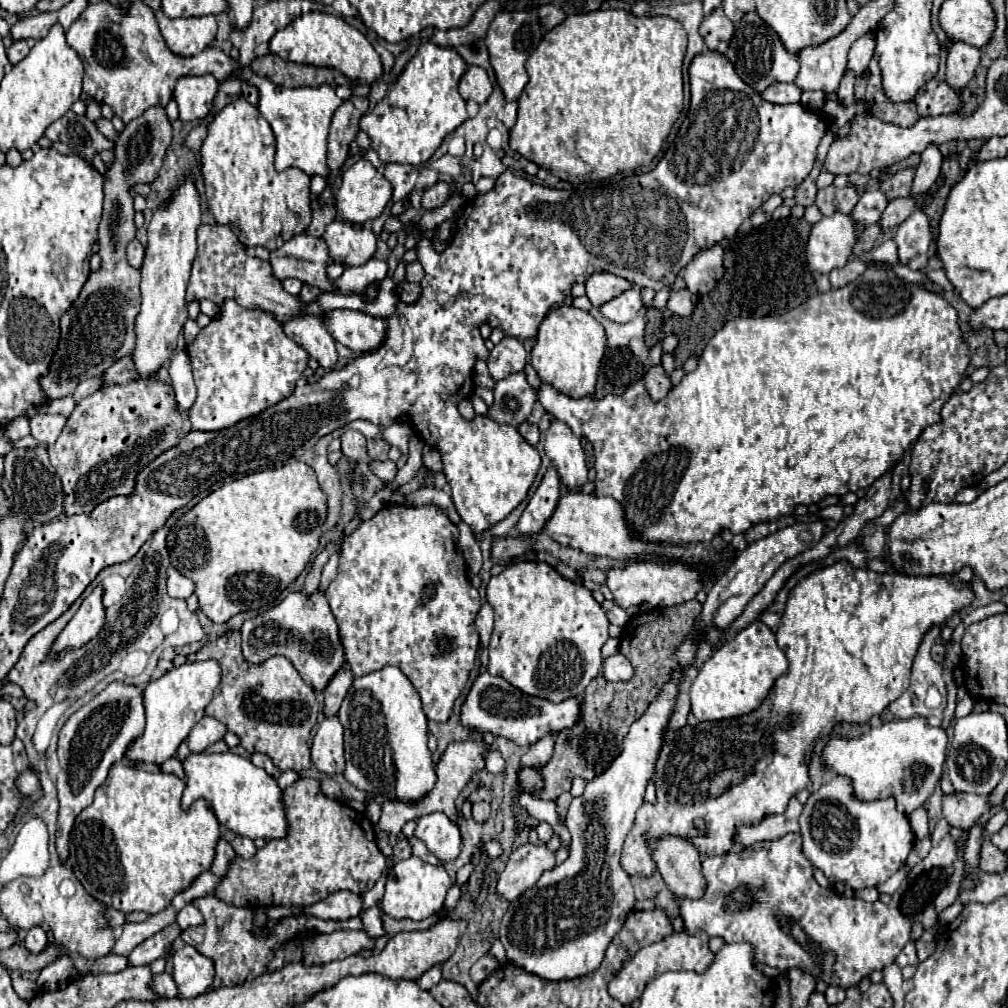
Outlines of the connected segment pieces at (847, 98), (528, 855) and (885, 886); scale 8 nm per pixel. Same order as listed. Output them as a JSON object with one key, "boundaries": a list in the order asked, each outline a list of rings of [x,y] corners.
{"boundaries":[[[[846,71],[844,77],[842,77],[842,83],[840,83],[838,91],[836,91],[844,107],[848,107],[854,101],[854,81],[856,81],[854,71]]],[[[546,843],[540,845],[522,845],[512,851],[506,869],[498,881],[498,893],[514,901],[518,899],[528,887],[532,887],[544,871],[554,869],[556,865],[556,851],[552,851]]],[[[905,864],[894,874],[888,881],[877,885],[876,889],[879,893],[886,893],[892,895],[902,885],[903,881],[907,878],[907,871]]]]}

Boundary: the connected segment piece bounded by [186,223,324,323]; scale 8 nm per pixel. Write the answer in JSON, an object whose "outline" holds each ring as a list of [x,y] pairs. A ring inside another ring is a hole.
{"outline":[[[202,225],[198,229],[198,253],[192,265],[192,275],[186,289],[186,303],[210,299],[216,305],[222,305],[226,299],[234,299],[240,307],[266,311],[274,315],[280,323],[288,323],[298,315],[314,315],[322,319],[322,307],[316,301],[304,303],[298,297],[286,293],[282,283],[274,279],[272,267],[260,257],[246,253],[246,247],[238,241],[238,235],[226,225]]]}

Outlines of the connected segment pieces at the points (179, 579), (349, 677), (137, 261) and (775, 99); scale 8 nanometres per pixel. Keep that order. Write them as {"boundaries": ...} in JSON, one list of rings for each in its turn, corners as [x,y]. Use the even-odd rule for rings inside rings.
{"boundaries":[[[[168,567],[168,595],[176,599],[188,599],[194,593],[194,583],[180,575],[174,567]]],[[[342,667],[342,671],[338,671],[338,675],[334,675],[334,679],[330,679],[330,683],[324,689],[324,713],[326,715],[338,713],[342,699],[346,697],[352,681],[354,681],[354,675],[350,673],[348,667]]],[[[134,239],[134,241],[128,245],[128,263],[130,263],[132,267],[140,269],[142,261],[144,261],[144,247],[140,245],[138,239]]],[[[774,83],[766,87],[766,91],[760,93],[760,97],[768,103],[776,105],[788,105],[788,103],[798,103],[802,91],[794,83]]]]}

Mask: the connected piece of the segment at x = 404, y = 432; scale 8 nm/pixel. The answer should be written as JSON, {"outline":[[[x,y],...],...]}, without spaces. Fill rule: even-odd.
{"outline":[[[398,421],[398,423],[384,429],[384,441],[390,443],[390,445],[396,445],[402,451],[402,457],[396,461],[398,469],[402,469],[406,459],[408,459],[408,439],[410,439],[410,435],[412,435],[412,427],[406,421]]]}

